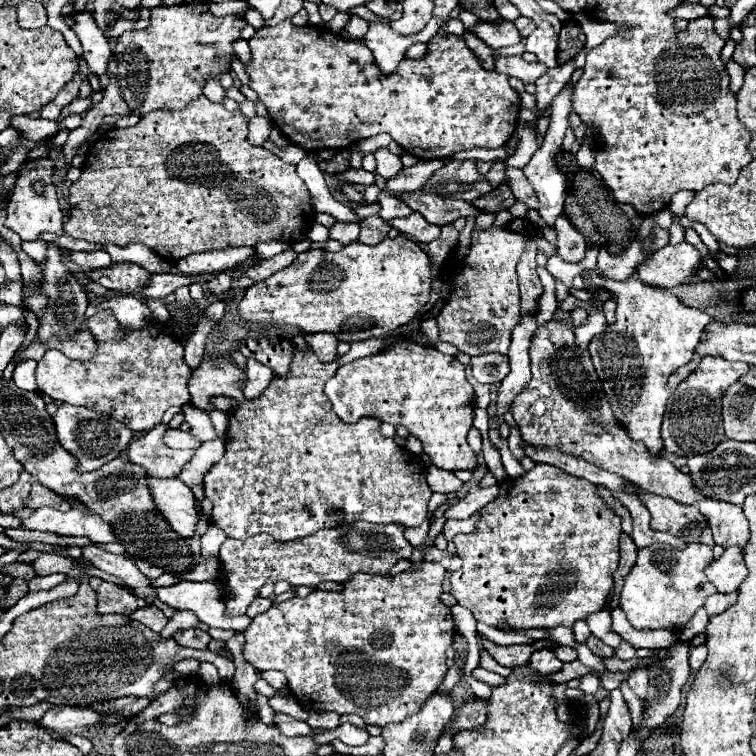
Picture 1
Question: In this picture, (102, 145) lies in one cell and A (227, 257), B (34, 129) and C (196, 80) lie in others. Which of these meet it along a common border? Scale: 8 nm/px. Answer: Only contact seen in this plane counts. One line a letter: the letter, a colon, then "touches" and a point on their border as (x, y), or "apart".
A: touches (213, 250)
B: apart
C: touches (171, 110)

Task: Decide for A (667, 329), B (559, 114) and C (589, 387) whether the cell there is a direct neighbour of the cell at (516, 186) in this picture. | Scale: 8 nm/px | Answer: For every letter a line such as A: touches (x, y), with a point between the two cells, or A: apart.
A: apart
B: touches (532, 187)
C: apart

